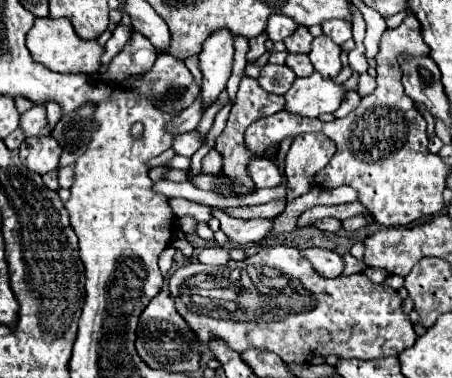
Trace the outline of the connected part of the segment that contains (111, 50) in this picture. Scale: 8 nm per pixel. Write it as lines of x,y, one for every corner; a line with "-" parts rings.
118,23
118,27
116,27
114,33
112,33
112,37
110,37
108,43
104,45
104,47
106,47
106,53
104,53
104,57
102,57
102,67
106,67
106,65
112,61
112,57
118,55
118,51
122,51
122,47
124,47
126,41
130,39
130,35
132,35
132,27

